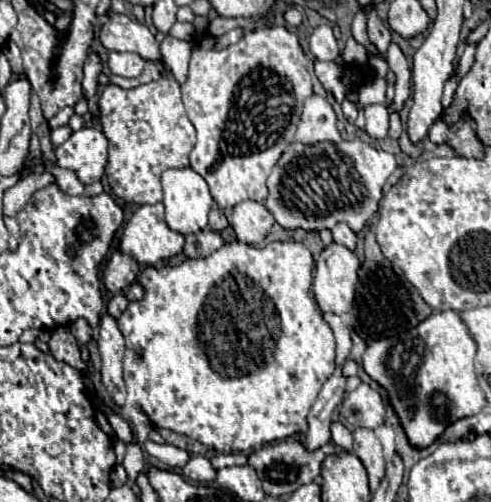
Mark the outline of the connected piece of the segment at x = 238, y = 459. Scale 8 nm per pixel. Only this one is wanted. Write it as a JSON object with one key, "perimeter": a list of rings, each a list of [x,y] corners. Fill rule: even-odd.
{"perimeter":[[[214,454],[214,456],[210,456],[210,464],[216,470],[226,468],[226,466],[244,466],[246,456],[244,454]]]}

